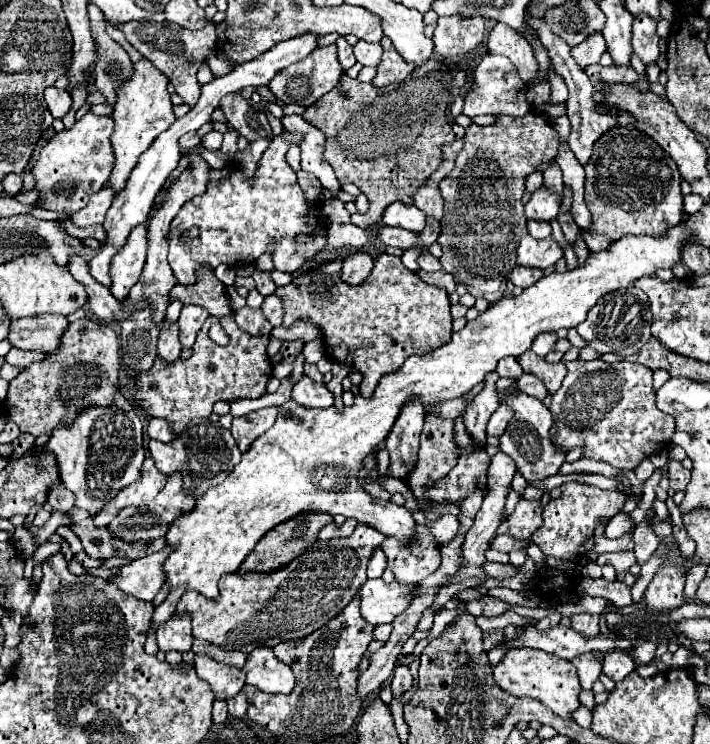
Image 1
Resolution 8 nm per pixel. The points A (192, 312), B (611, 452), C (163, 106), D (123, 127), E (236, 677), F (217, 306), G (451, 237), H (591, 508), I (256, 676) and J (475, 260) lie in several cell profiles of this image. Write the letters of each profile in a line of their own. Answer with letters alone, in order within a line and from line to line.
A
B
C D
E
F
G J
H
I

